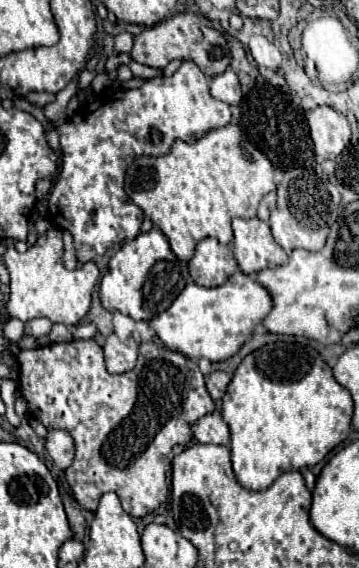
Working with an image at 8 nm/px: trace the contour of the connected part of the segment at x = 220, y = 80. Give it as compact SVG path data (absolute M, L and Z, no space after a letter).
M227 68L225 72L211 78L211 96L225 104L231 104L231 106L241 102L241 98L243 98L241 86L237 80L237 74L231 68Z

